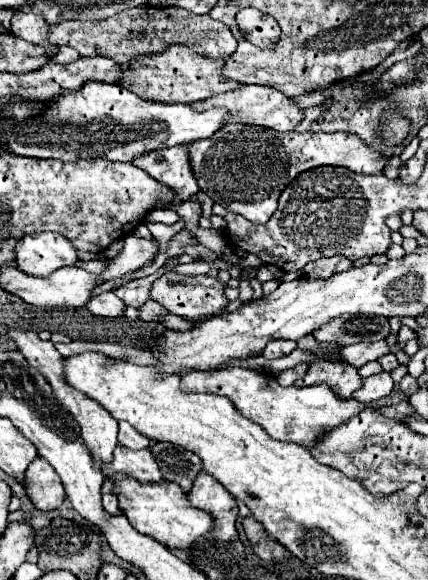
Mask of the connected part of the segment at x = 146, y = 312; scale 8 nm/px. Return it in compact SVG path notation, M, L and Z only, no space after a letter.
M148 300L144 306L140 306L138 308L138 314L140 314L140 318L142 320L158 320L158 316L162 316L166 310L164 308L160 308L160 304L156 304L154 300Z

